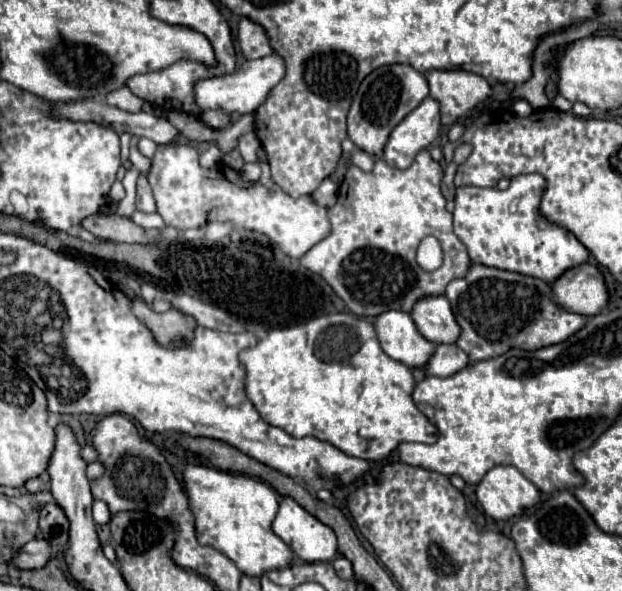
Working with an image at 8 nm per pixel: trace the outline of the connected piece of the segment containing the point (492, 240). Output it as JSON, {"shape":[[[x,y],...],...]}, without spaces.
{"shape":[[[538,173],[514,177],[506,191],[500,191],[496,187],[472,187],[472,185],[456,189],[454,233],[466,245],[468,255],[474,263],[482,263],[482,265],[498,267],[498,269],[506,269],[506,271],[516,271],[516,273],[530,275],[530,277],[550,283],[556,277],[560,277],[566,269],[588,261],[588,255],[590,255],[588,249],[570,231],[556,227],[554,223],[546,221],[540,215],[538,205],[540,205],[542,189],[544,189],[544,177]]]}

